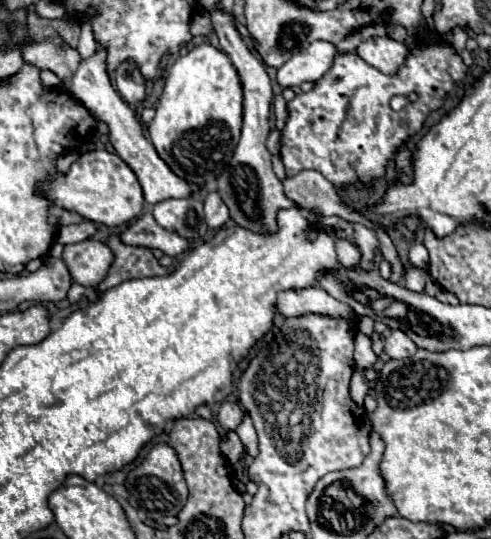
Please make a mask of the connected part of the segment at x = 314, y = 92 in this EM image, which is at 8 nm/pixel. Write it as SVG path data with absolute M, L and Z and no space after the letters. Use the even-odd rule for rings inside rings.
M434 36L432 40L420 44L408 54L404 66L400 66L396 76L382 74L380 70L366 64L358 54L336 54L332 68L320 78L320 82L310 92L296 94L296 98L288 102L288 120L280 140L282 142L280 158L286 166L286 176L294 176L304 168L312 168L318 170L322 176L326 176L336 188L344 188L356 180L364 184L374 184L378 178L384 178L386 164L394 154L394 150L410 134L416 134L424 126L424 118L428 118L432 110L444 106L448 92L454 88L454 80L462 80L466 72L468 68L462 62L462 58L454 52L454 48L450 44L440 42ZM412 92L416 92L418 102L422 104L408 104L402 112L394 112L390 108L392 96L408 96Z

